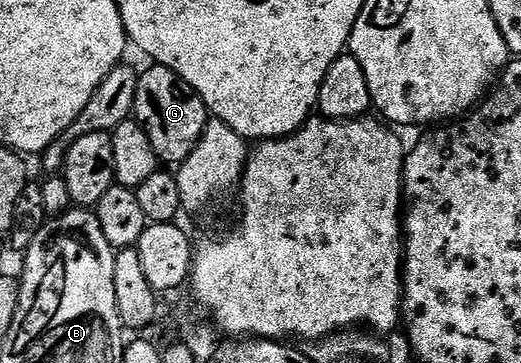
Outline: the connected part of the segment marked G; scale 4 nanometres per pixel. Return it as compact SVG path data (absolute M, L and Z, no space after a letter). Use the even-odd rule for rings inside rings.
M150 65L138 76L133 118L144 129L159 164L180 165L196 149L208 122L204 101L175 71L167 67Z

